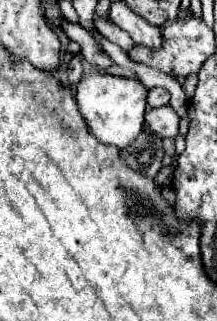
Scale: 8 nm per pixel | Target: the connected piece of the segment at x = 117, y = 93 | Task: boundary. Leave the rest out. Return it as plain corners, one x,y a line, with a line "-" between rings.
88,75
78,83
76,103
80,115
86,119
86,127
90,135
94,135
100,143
120,147
124,151
142,131
144,109
146,109
146,95
148,89
134,79
114,77
114,75

